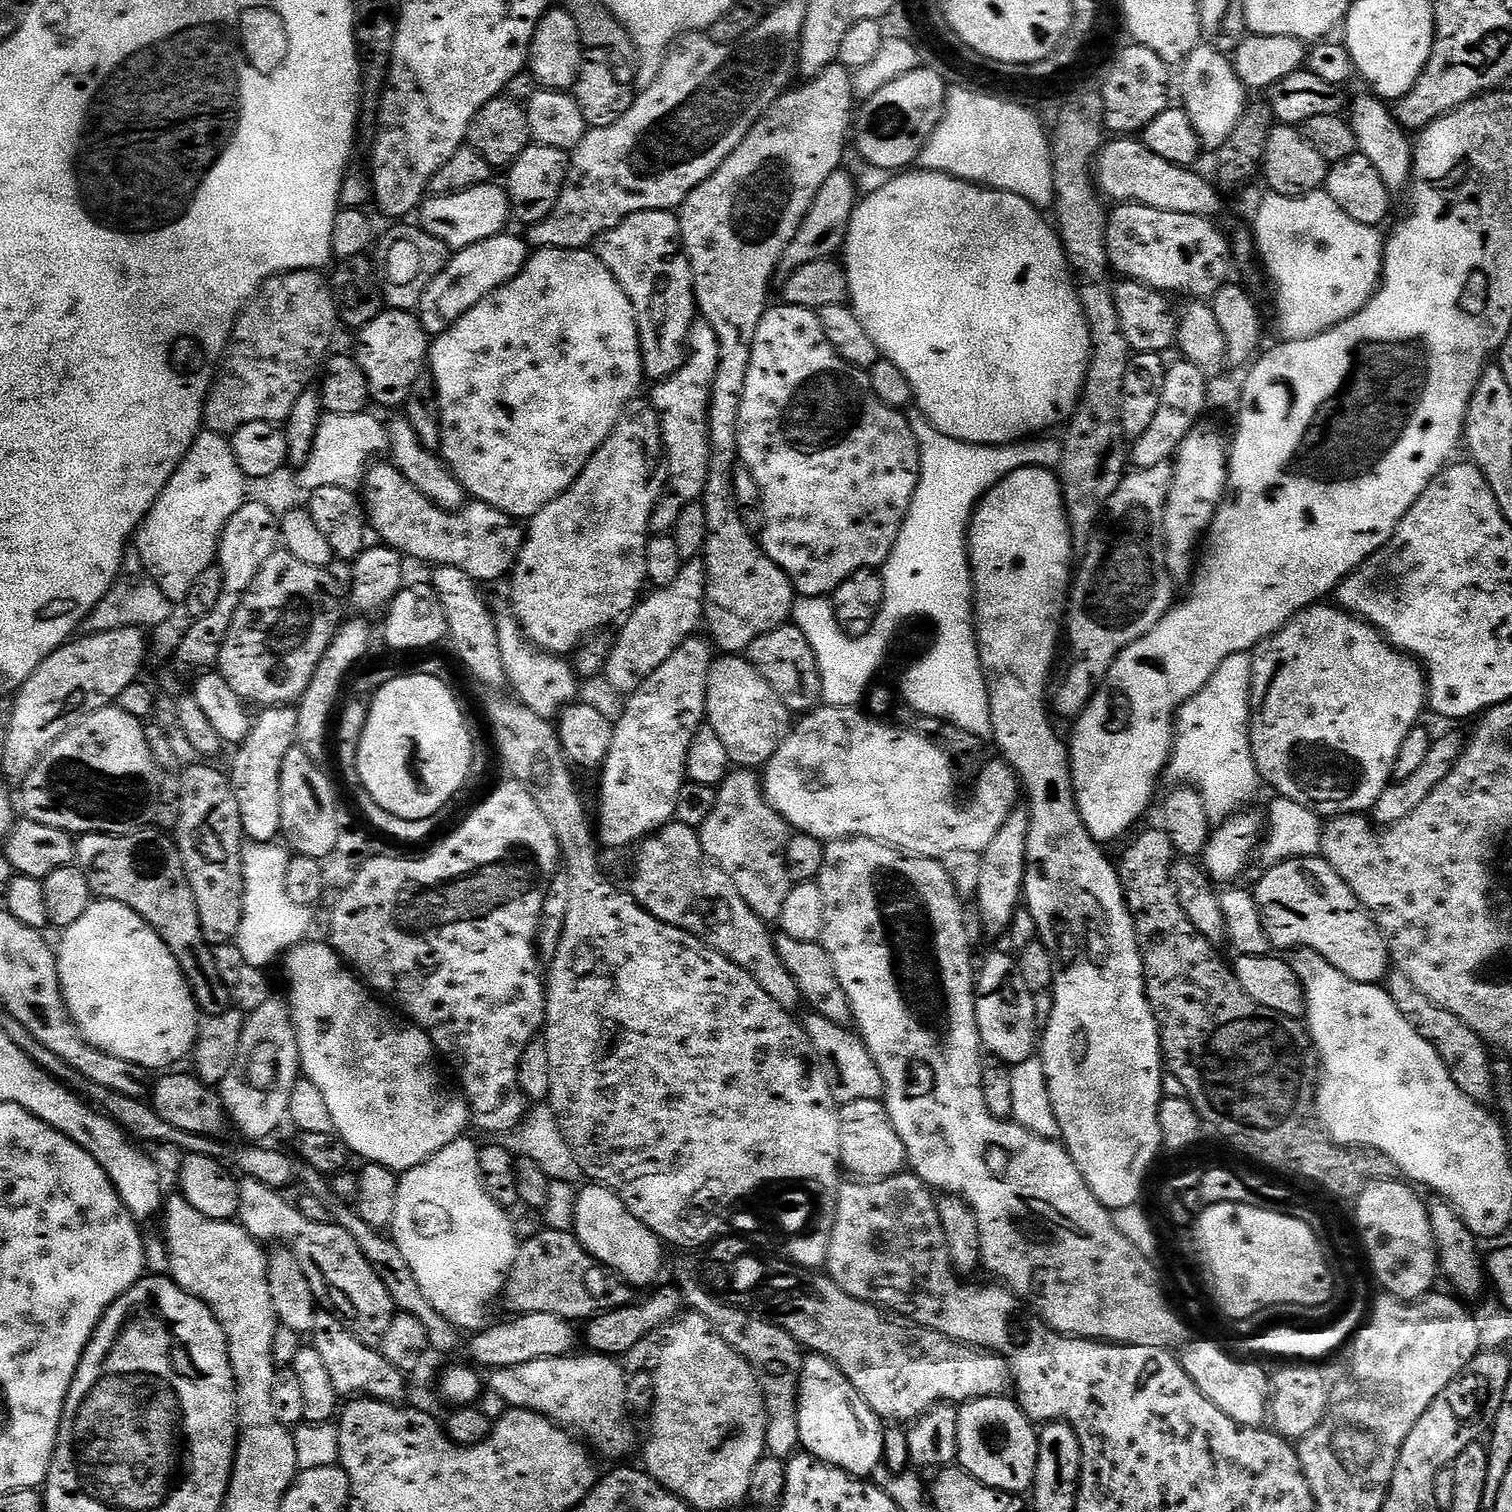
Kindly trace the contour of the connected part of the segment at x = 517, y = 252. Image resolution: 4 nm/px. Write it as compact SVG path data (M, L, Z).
M501 234L486 238L474 246L459 249L444 267L444 321L453 324L462 314L466 314L479 300L486 298L494 289L509 284L524 269L530 255L530 248L523 239Z

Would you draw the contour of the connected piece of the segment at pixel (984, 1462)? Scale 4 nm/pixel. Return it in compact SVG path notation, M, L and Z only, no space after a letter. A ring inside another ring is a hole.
M1001 1394L970 1400L959 1409L960 1417L954 1423L958 1464L986 1486L1003 1492L1024 1494L1031 1489L1036 1478L1040 1438L1037 1425L1029 1420L1019 1403L1006 1397Z

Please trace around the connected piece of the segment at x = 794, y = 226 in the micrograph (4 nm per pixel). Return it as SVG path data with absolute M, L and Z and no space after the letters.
M837 62L831 64L825 72L821 72L819 76L813 76L801 88L793 87L791 90L785 91L780 99L775 100L764 115L757 120L756 124L746 134L746 138L738 147L733 150L728 157L722 162L722 166L710 178L706 178L694 189L691 194L684 199L683 204L678 209L680 217L680 239L684 249L685 256L688 257L688 266L692 269L692 288L696 292L696 307L699 315L706 322L710 322L710 326L716 335L716 341L720 343L721 357L740 356L746 358L752 352L752 343L754 342L754 334L760 325L760 319L764 317L766 309L769 307L768 287L772 284L772 275L776 272L776 267L781 267L784 259L784 251L790 246L790 242L798 234L798 230L802 226L802 222L806 218L806 214L810 210L810 206L814 202L814 198L818 194L818 190L822 188L822 182L836 172L844 160L844 147L850 144L850 129L854 124L854 104L852 108L852 80L849 69L843 64Z

